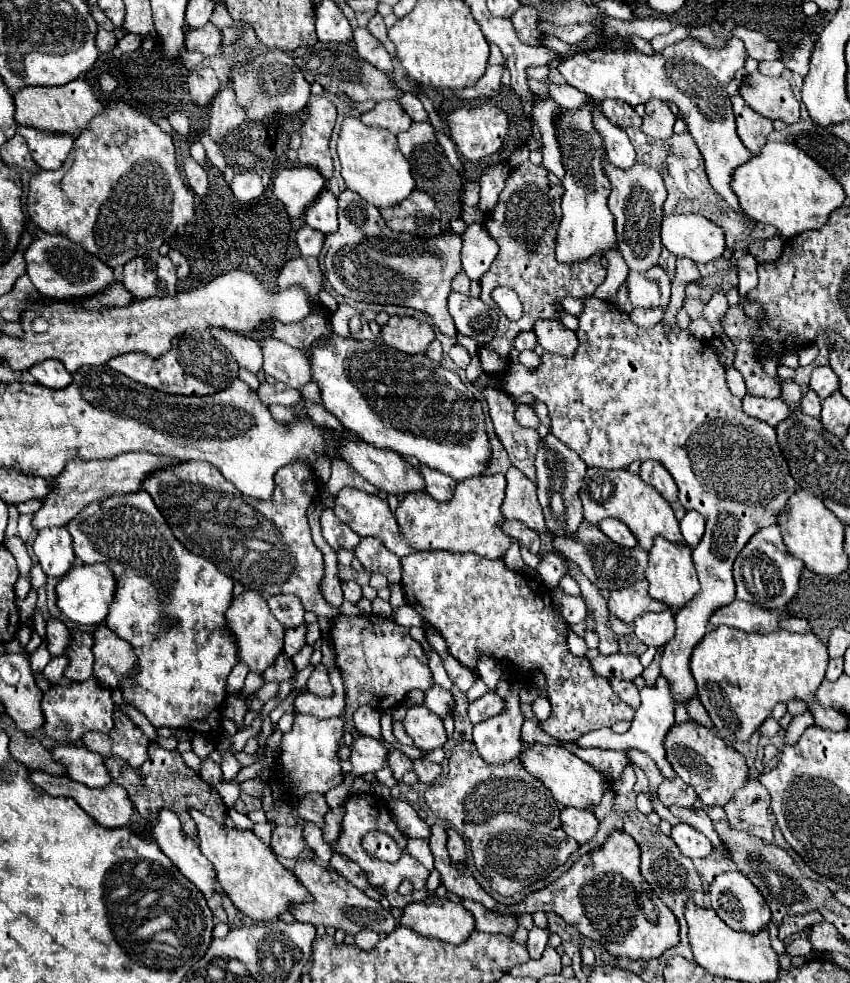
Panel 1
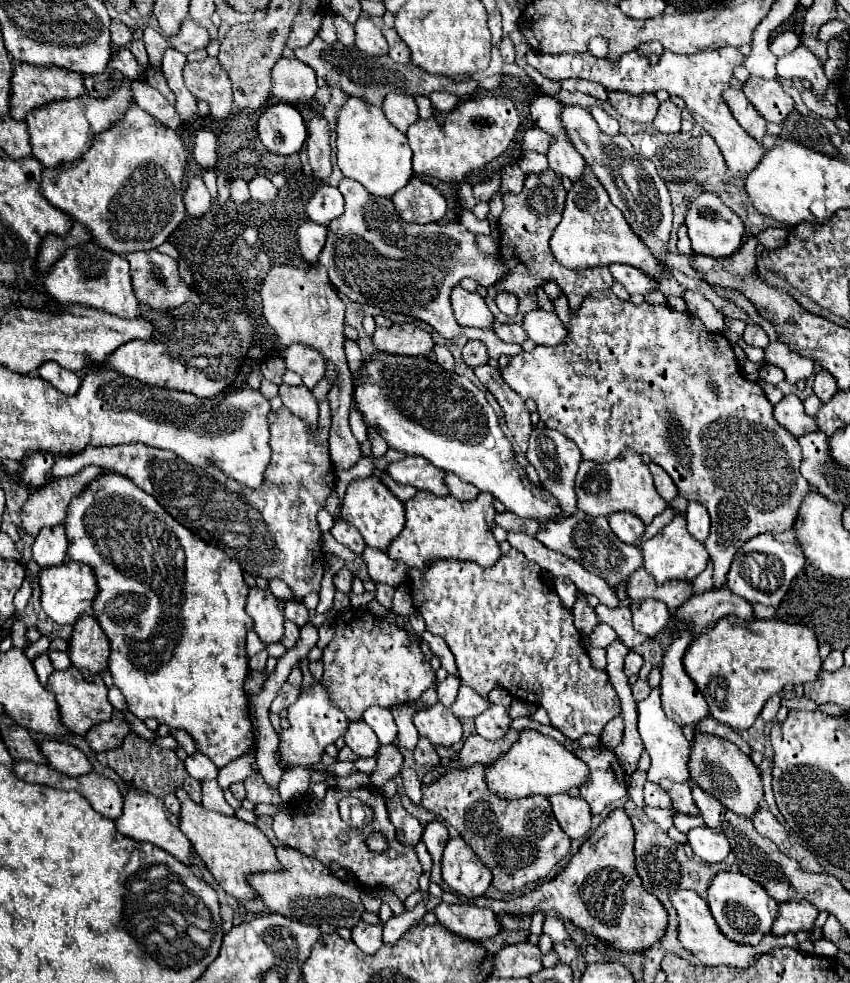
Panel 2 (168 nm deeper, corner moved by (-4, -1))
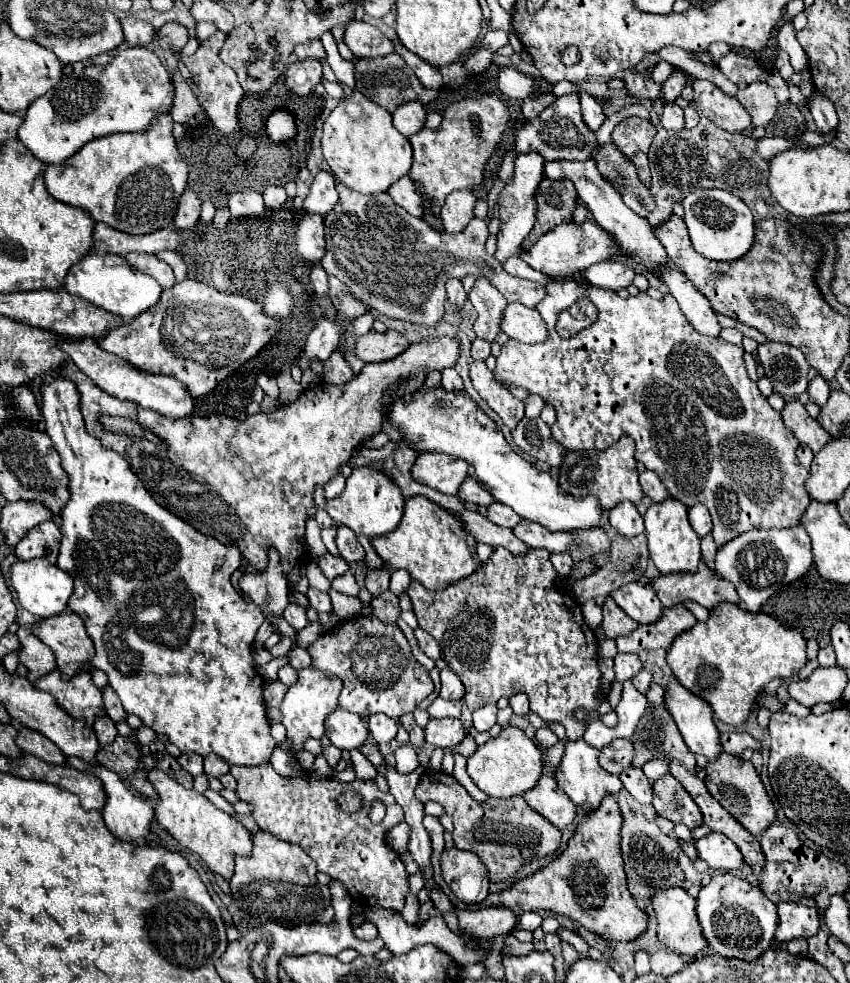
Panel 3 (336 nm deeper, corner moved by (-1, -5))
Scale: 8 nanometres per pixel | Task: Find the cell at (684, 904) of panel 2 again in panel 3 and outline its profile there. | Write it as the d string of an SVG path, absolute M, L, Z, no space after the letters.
M669 888L653 896L653 908L659 918L657 936L667 948L679 954L697 956L709 948L695 906L697 900L683 888Z

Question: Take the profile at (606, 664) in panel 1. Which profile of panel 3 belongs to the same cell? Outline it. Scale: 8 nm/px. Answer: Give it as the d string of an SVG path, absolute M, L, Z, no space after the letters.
M617 654L613 660L615 660L615 674L619 682L631 680L643 668L637 654Z

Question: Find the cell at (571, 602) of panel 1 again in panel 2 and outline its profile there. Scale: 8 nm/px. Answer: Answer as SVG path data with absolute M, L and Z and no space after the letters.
M556 578L556 592L562 600L562 604L566 608L572 608L574 600L576 600L576 588L574 588L574 582L572 580L566 580L566 578Z

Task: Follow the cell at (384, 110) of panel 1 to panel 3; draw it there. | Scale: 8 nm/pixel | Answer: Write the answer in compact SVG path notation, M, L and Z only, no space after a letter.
M403 102L395 108L391 116L393 116L393 126L407 138L419 132L425 124L425 108L419 102Z

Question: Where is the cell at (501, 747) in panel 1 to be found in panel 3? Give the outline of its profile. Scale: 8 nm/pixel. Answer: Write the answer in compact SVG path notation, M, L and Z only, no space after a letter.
M487 704L487 706L479 708L473 714L473 726L475 726L475 730L477 732L491 730L491 726L497 722L497 712L499 712L499 708L495 704Z

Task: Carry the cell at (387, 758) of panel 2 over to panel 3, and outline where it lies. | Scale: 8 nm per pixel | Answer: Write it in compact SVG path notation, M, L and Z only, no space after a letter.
M367 740L367 744L361 748L361 752L367 756L367 760L369 760L375 768L379 768L379 766L383 766L383 764L385 764L385 756L381 754L379 746L377 746L377 744L373 744L371 740Z

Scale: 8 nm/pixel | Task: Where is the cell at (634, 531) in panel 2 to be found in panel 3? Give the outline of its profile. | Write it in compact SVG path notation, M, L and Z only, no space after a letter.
M623 502L623 504L615 506L609 512L609 522L619 534L629 536L629 538L645 532L643 518L641 518L641 514L637 512L637 508L631 502Z

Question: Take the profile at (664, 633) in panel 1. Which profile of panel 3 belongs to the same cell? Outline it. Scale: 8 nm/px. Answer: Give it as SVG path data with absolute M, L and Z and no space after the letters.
M631 582L611 592L611 596L625 610L625 614L629 614L637 624L649 626L663 616L663 606L655 596L653 588Z

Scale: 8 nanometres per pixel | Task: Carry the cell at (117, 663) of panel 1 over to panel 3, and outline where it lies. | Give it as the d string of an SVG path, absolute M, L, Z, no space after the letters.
M63 612L63 616L43 620L33 628L33 634L55 652L57 668L65 680L77 676L95 656L93 640L87 636L85 624L75 612Z

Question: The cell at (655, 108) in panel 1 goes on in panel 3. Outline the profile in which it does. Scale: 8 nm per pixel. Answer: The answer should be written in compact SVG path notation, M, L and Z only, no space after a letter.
M665 104L661 114L661 126L665 130L681 132L683 130L683 110L677 104Z

